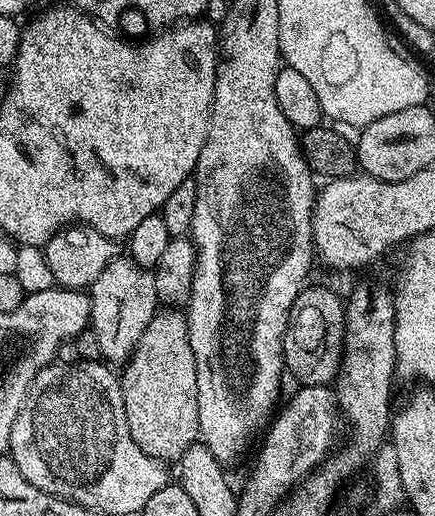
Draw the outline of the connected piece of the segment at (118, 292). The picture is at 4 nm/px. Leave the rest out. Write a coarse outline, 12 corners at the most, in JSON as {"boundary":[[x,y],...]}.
{"boundary":[[118,256],[91,287],[104,361],[128,362],[158,313],[152,269]]}

